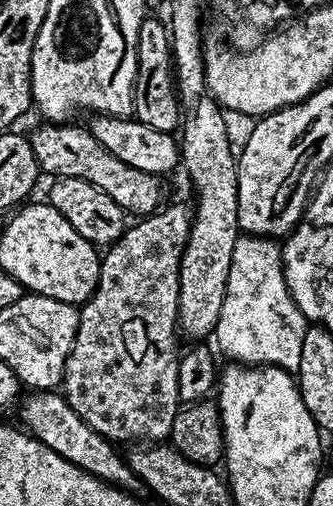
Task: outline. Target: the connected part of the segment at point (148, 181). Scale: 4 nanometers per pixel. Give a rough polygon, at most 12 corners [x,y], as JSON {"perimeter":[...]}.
{"perimeter":[[44,125],[41,172],[82,177],[132,217],[160,210],[161,176],[118,161],[91,130]]}

